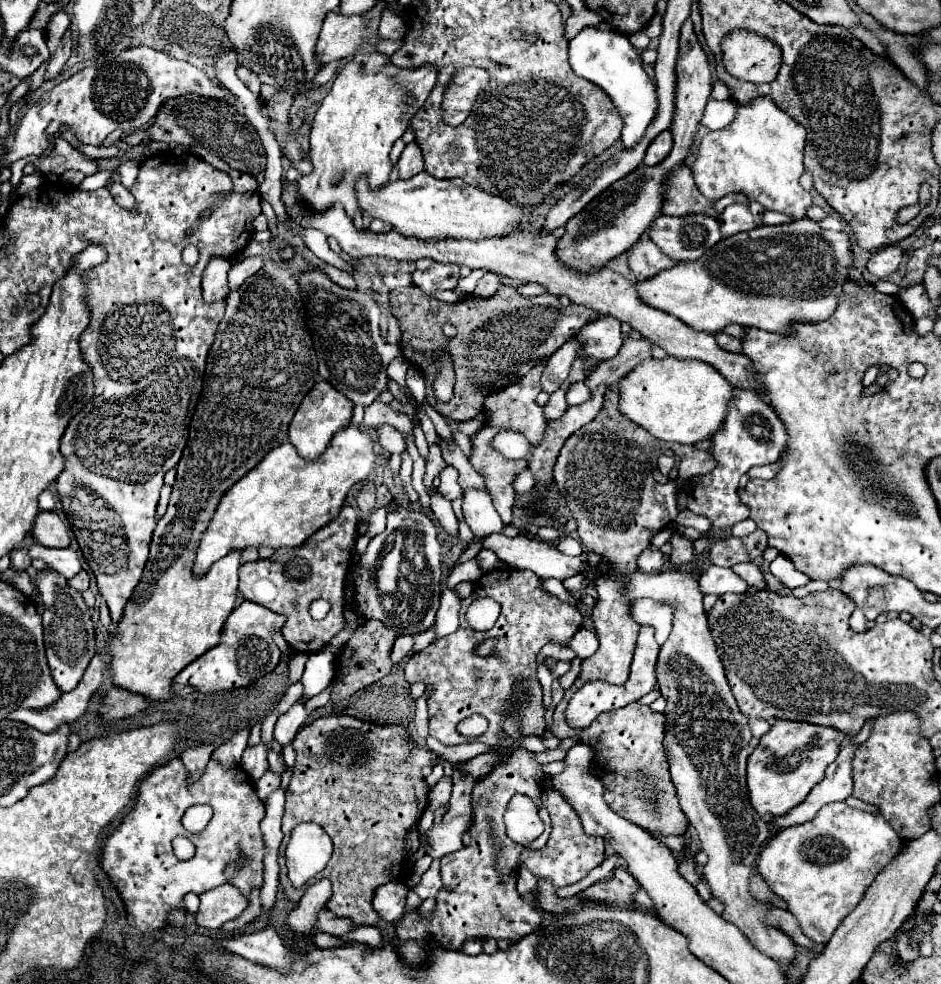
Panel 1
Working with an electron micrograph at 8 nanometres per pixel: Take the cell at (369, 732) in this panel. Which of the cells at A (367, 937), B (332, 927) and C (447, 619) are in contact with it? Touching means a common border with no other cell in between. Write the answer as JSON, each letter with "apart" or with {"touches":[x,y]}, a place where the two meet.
{"A":{"touches":[365,925]},"B":{"touches":[341,916]},"C":"apart"}

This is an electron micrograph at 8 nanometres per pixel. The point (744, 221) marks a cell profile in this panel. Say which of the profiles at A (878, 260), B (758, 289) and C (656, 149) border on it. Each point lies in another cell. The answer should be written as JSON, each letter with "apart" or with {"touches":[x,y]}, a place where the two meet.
{"A":"apart","B":{"touches":[738,232]},"C":"apart"}

